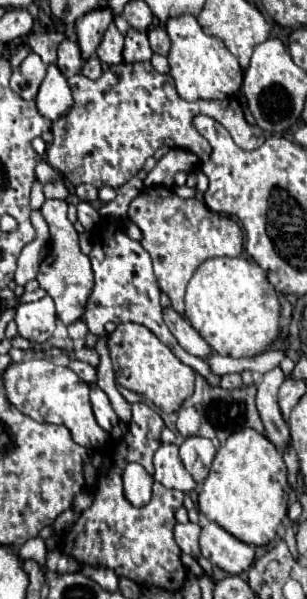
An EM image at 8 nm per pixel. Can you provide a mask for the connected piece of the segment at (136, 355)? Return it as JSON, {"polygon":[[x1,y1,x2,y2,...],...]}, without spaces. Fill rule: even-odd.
{"polygon":[[135,322,117,324,117,328,107,336,109,356,115,370,115,380,127,390,133,390,161,408,165,414,177,412,185,398,193,394,195,372,183,364,151,330]]}

